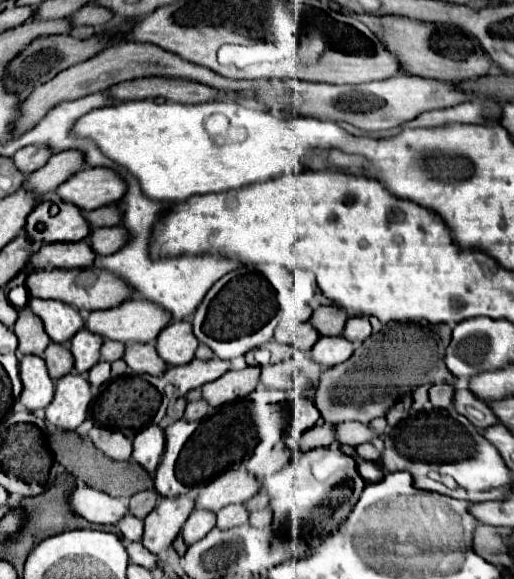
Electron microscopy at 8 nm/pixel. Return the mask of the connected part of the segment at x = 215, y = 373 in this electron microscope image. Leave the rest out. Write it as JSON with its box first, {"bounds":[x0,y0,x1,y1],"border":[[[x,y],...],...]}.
{"bounds":[145,357,229,395],"border":[[[213,357],[209,361],[201,361],[201,359],[193,359],[187,365],[181,367],[169,367],[161,377],[151,377],[145,375],[145,379],[155,385],[161,393],[165,389],[165,385],[173,385],[177,395],[185,395],[187,391],[201,387],[209,381],[219,379],[223,373],[229,371],[229,361],[223,361],[219,357]]]}

